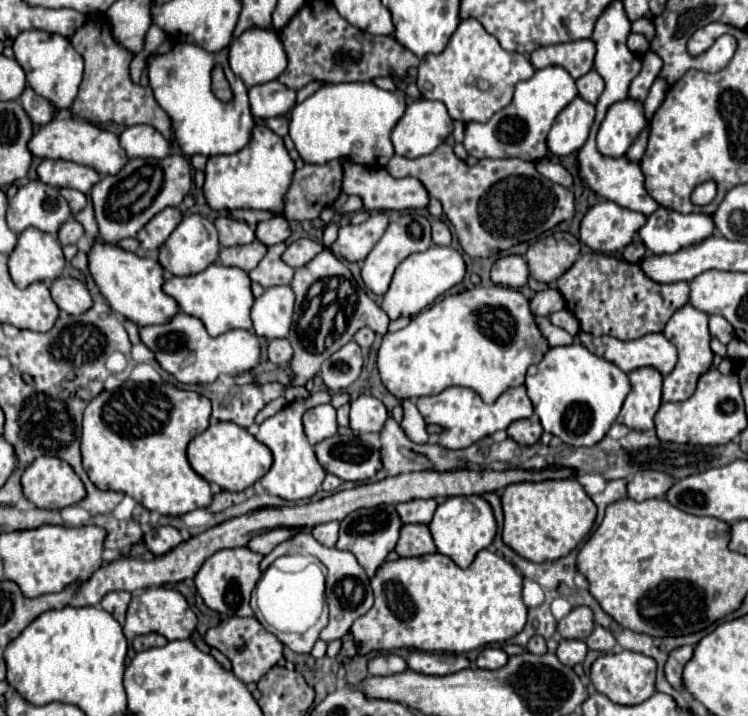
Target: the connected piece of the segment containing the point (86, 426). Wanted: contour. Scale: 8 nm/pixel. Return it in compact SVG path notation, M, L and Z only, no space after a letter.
M125 381L115 391L103 391L97 395L85 409L83 415L83 437L81 437L81 453L83 467L95 487L103 491L119 491L133 497L149 511L157 511L161 515L185 515L199 507L209 507L213 501L211 485L193 471L187 461L187 443L203 433L209 425L211 417L211 401L195 391L183 391L163 385L143 385L135 381Z

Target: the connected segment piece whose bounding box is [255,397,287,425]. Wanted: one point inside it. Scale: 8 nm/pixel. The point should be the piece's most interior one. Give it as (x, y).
(275, 406)

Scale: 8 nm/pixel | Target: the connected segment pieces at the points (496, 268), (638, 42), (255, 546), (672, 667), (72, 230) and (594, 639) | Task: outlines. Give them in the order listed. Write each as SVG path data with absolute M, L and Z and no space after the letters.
M507 255L501 257L499 261L493 263L491 269L491 281L495 285L503 285L503 287L511 287L511 289L519 289L527 283L527 261L521 255Z
M631 33L629 35L629 41L627 41L629 49L635 51L637 55L645 55L649 51L649 41L645 35L639 35L639 33Z
M285 527L271 529L271 531L261 533L261 535L257 535L255 539L251 539L247 547L249 547L251 551L261 553L261 555L269 555L279 543L283 543L283 539L289 539L291 535L297 535L299 531L305 531L305 529L285 529Z
M685 645L685 647L671 651L667 659L665 675L667 675L667 681L673 685L673 689L677 691L683 691L683 667L691 661L691 657L693 657L693 647Z
M69 219L69 221L59 229L59 243L61 243L61 245L75 245L83 235L85 235L83 225L77 223L75 219Z
M595 625L595 629L593 629L593 633L587 637L587 647L589 649L597 649L597 651L601 651L601 653L609 653L609 651L613 651L613 647L615 647L615 637L611 635L611 631L607 631L605 627L601 627L601 625Z

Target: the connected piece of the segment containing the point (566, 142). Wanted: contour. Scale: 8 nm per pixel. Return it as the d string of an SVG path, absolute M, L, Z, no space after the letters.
M575 97L555 119L549 137L547 147L553 155L565 157L583 147L583 143L589 137L589 129L595 119L595 107L581 97Z

